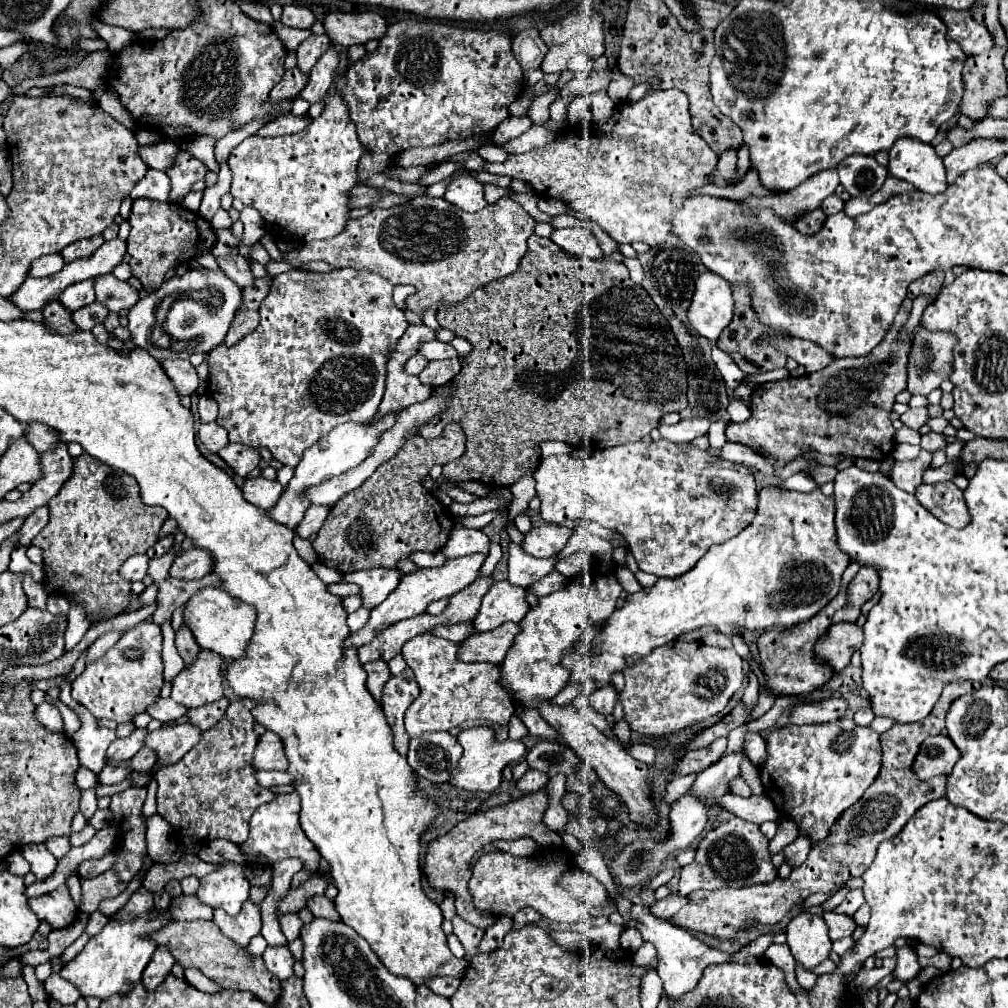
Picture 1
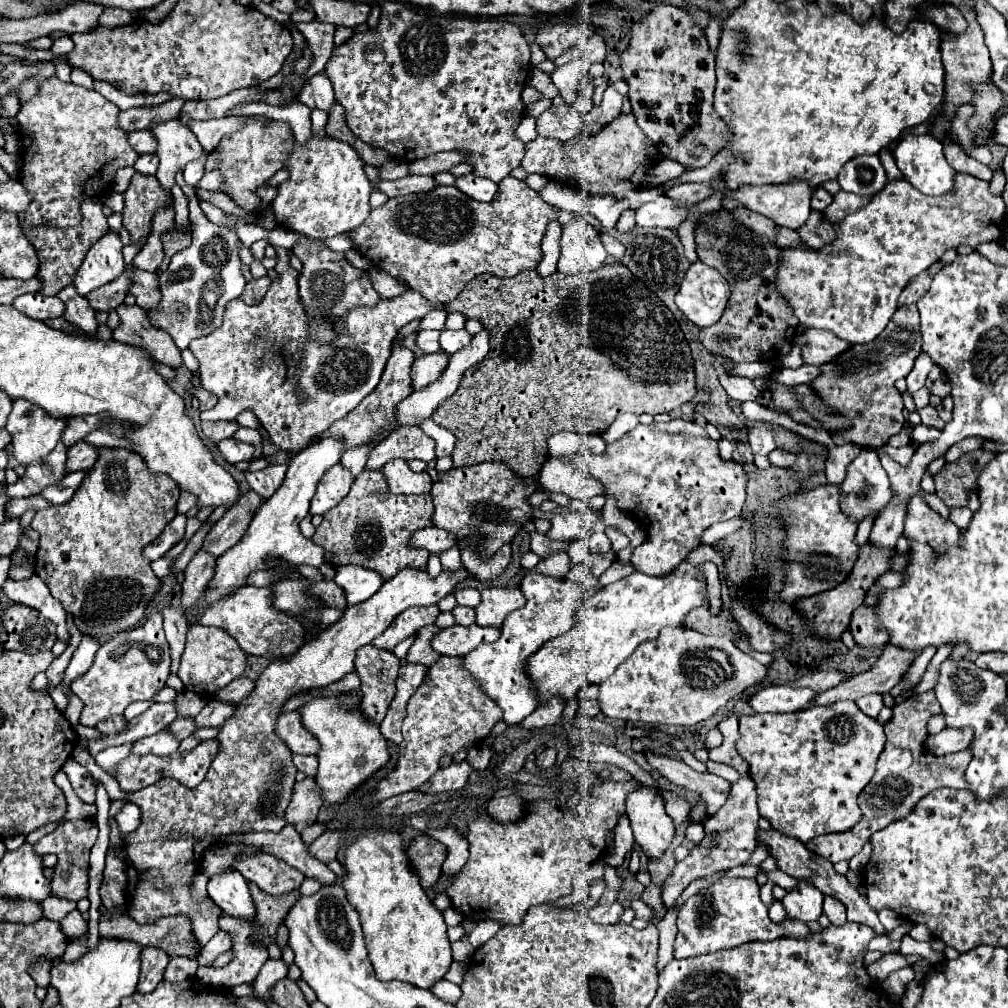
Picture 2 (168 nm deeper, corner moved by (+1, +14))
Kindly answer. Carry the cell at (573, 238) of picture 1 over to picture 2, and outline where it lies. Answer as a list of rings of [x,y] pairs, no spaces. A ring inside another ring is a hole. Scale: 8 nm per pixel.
[[[574,218],[562,226],[558,272],[586,274],[600,268],[606,262],[606,250],[600,240],[600,232],[584,218]]]

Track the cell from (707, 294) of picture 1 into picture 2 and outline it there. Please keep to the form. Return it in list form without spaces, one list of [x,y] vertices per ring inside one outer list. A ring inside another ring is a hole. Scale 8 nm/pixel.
[[[694,262],[676,294],[676,306],[680,312],[700,328],[708,328],[716,324],[728,304],[730,286],[716,272],[716,268],[708,268],[704,262]]]

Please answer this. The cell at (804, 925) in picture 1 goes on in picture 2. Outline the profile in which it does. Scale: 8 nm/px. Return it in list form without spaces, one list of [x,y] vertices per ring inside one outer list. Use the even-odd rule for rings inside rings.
[[[800,880],[798,888],[788,892],[782,904],[786,908],[788,918],[808,924],[808,922],[818,922],[818,918],[822,916],[822,900],[824,894],[818,888]]]

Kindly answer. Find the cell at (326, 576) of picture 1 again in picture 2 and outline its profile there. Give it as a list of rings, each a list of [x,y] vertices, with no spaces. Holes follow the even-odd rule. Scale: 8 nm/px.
[[[324,438],[324,440],[316,440],[314,444],[310,444],[304,452],[298,452],[292,456],[290,464],[288,464],[288,472],[286,478],[282,482],[282,486],[274,492],[274,496],[270,496],[260,510],[256,512],[256,516],[252,518],[252,524],[248,526],[246,534],[240,538],[240,542],[236,546],[232,546],[230,550],[226,550],[218,562],[216,562],[216,574],[212,578],[212,586],[208,590],[208,596],[202,600],[200,608],[198,608],[198,616],[202,616],[202,612],[206,610],[208,604],[212,604],[214,600],[218,600],[224,594],[230,594],[232,590],[236,590],[238,586],[244,584],[246,576],[254,570],[264,570],[264,560],[266,558],[282,558],[290,564],[308,564],[308,566],[322,566],[324,560],[324,550],[320,546],[316,546],[312,540],[306,540],[300,530],[298,530],[298,522],[308,514],[310,508],[310,500],[316,492],[316,484],[320,482],[320,478],[324,476],[324,470],[332,468],[332,464],[338,464],[342,454],[346,450],[344,440],[340,438]]]

